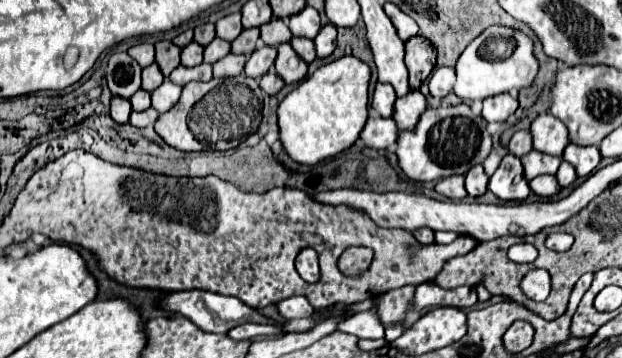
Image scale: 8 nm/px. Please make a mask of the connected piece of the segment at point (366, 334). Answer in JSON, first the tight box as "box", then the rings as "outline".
{"box":[338,309,384,339],"outline":[[[368,309],[364,313],[358,313],[338,325],[340,331],[352,333],[360,339],[382,339],[384,337],[384,325],[380,325],[380,317],[376,317],[374,309]]]}

